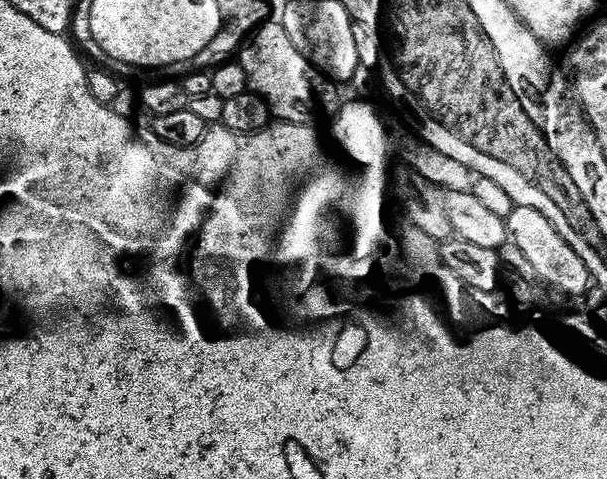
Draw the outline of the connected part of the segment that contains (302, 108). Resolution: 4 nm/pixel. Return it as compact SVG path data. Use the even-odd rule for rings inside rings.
M266 22L256 29L242 43L239 49L239 62L243 66L243 74L247 74L248 91L254 92L269 107L270 117L287 124L313 124L316 116L321 116L329 107L338 103L334 81L326 78L321 69L316 68L309 58L302 54L299 46L291 42L287 30L283 30L280 22Z

